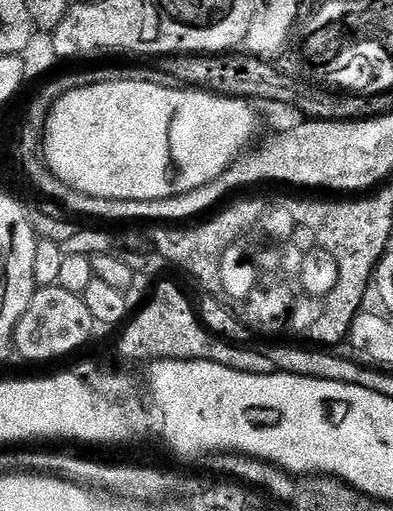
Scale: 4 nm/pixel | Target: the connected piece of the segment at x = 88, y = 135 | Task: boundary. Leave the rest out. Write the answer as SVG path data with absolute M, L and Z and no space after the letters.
M141 79L139 81L123 80L98 83L97 85L87 85L81 89L72 89L69 93L63 93L52 104L52 109L48 113L47 119L44 120L42 130L42 138L44 137L43 164L58 180L69 185L74 191L107 201L161 201L162 199L177 197L183 193L190 193L195 188L202 188L204 185L211 183L238 161L245 150L252 145L250 143L256 137L256 121L258 125L257 110L247 100L239 97L218 97L214 93L206 93L202 89L191 87L175 88L171 89L168 85L159 85L156 81Z

